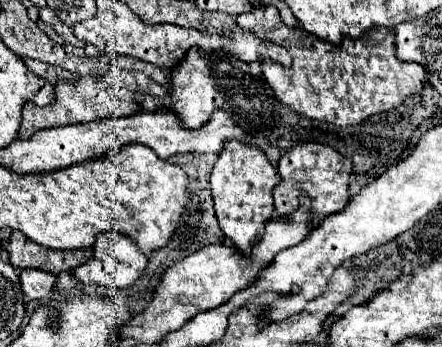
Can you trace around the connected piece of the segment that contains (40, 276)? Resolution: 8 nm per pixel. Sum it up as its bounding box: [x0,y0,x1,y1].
[20,270,56,300]

